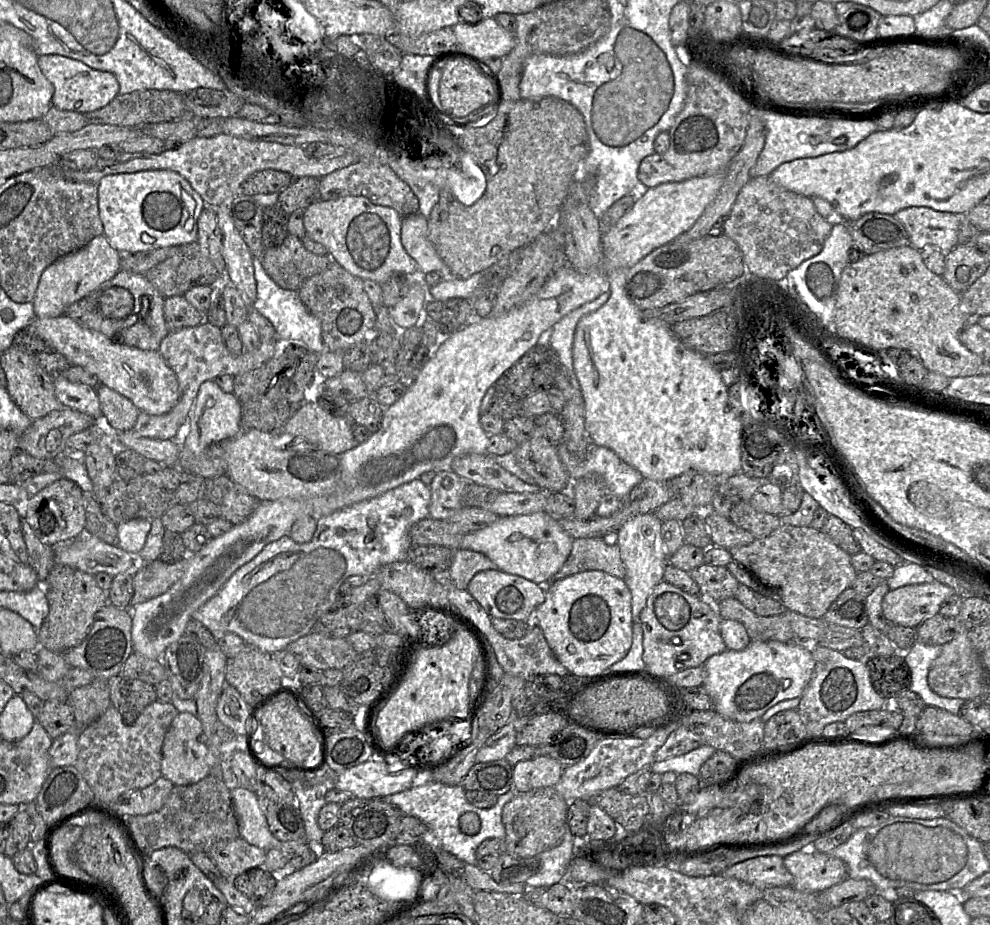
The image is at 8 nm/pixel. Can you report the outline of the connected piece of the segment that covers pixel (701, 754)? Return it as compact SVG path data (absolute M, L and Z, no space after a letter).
M702 745L683 755L674 756L651 764L652 772L663 774L668 771L690 773L698 776L701 765L716 751L709 745Z

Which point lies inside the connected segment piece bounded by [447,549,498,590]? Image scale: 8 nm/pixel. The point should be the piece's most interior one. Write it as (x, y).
(466, 563)

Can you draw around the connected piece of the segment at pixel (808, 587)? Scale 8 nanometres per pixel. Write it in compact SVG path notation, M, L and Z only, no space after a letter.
M781 525L770 535L755 539L748 545L729 550L734 561L747 568L752 575L777 597L787 611L806 617L822 619L830 605L847 588L851 587L857 572L851 564L851 556L839 548L825 533L810 526Z

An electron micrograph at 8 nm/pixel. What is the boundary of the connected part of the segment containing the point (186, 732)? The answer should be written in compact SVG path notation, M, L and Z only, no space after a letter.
M179 712L173 719L163 740L161 773L175 786L194 784L209 775L209 749L204 741L202 723L196 715Z

